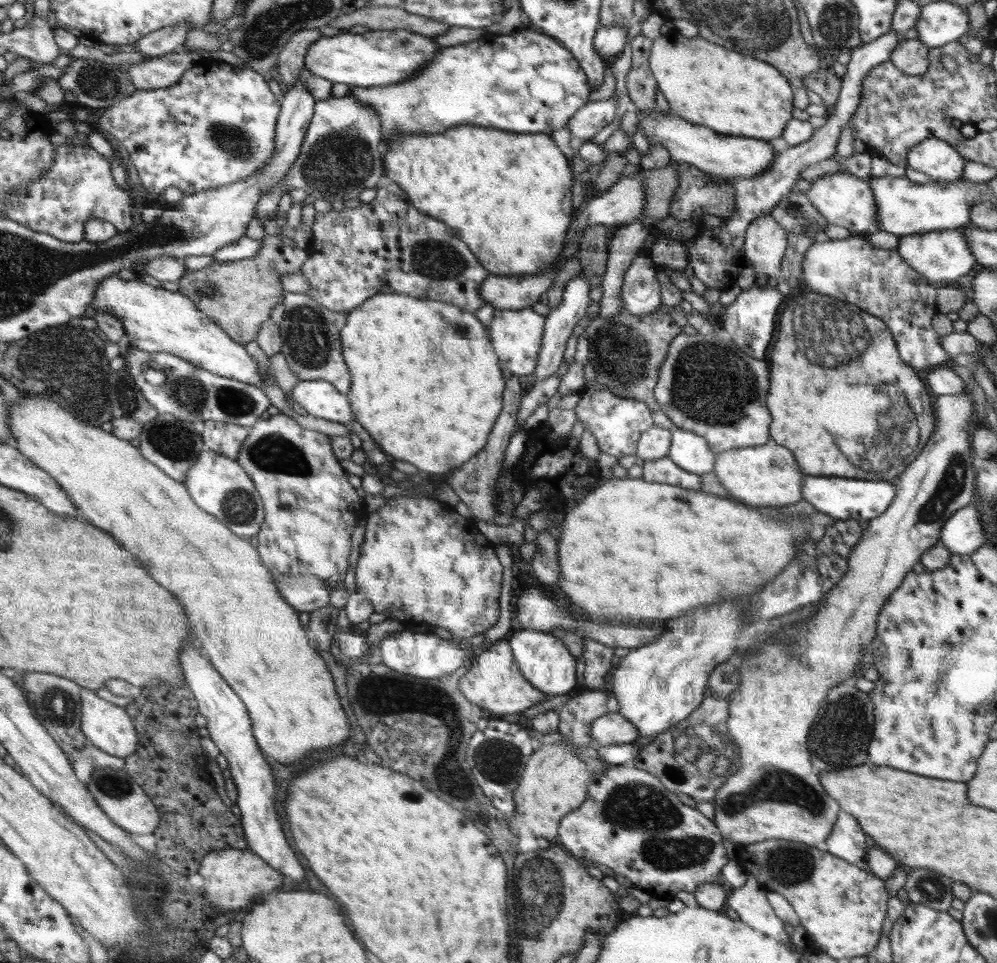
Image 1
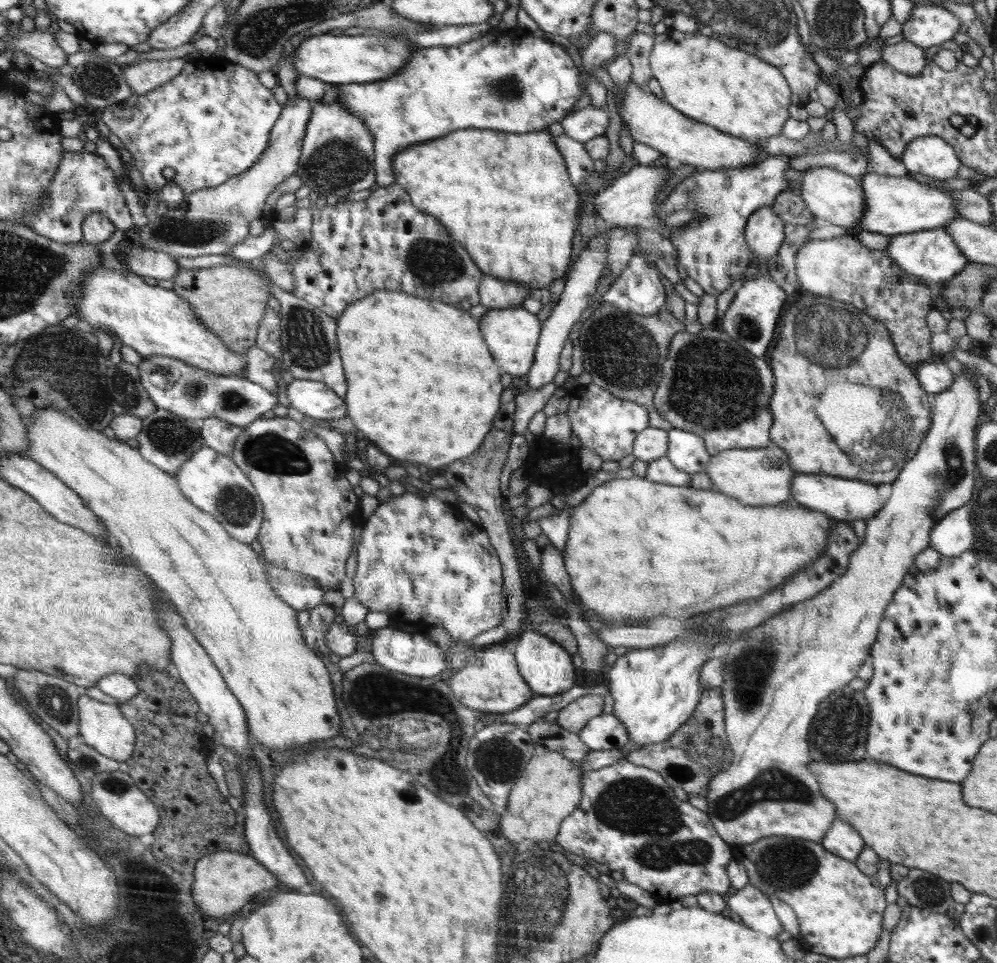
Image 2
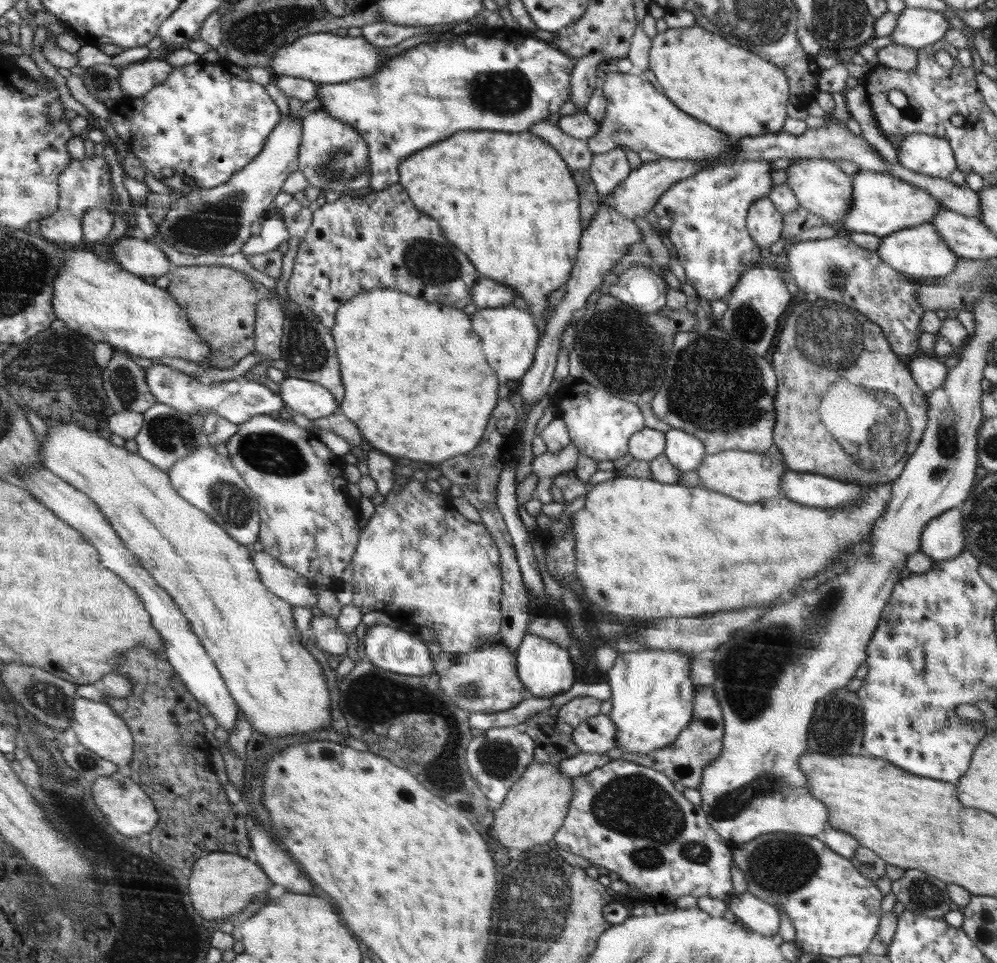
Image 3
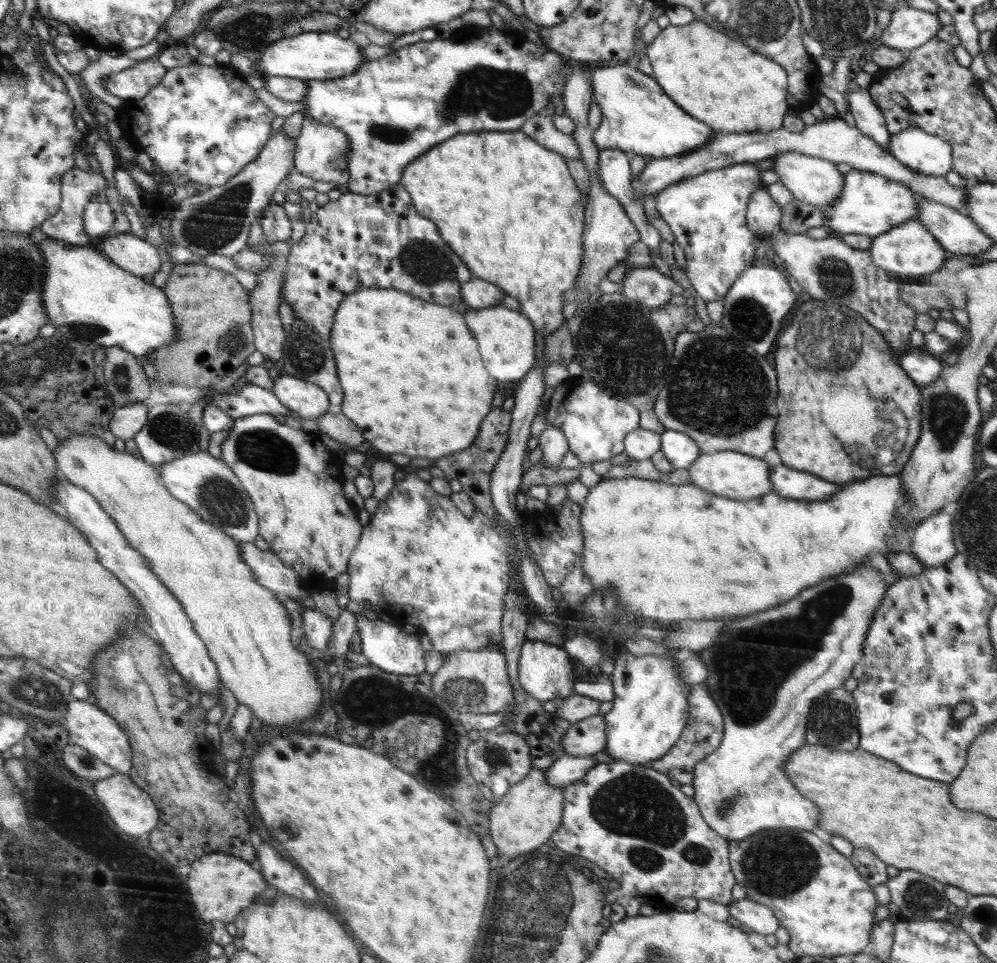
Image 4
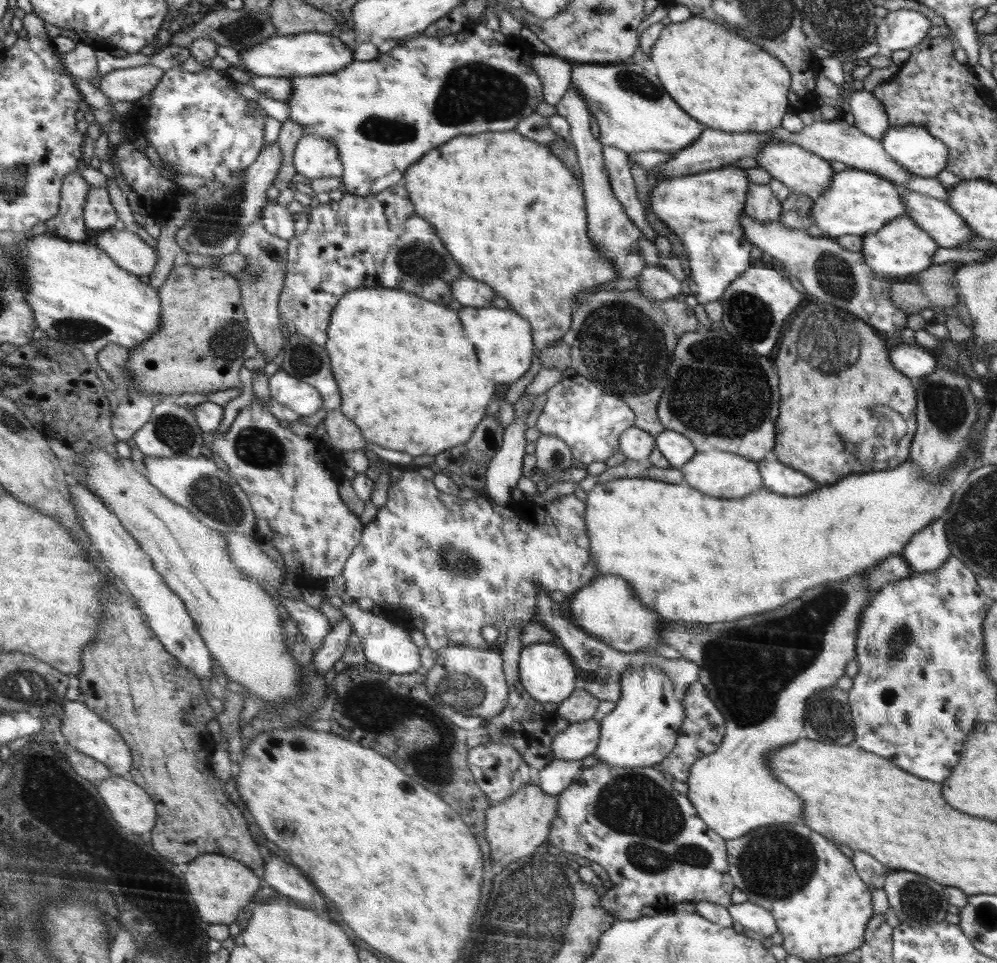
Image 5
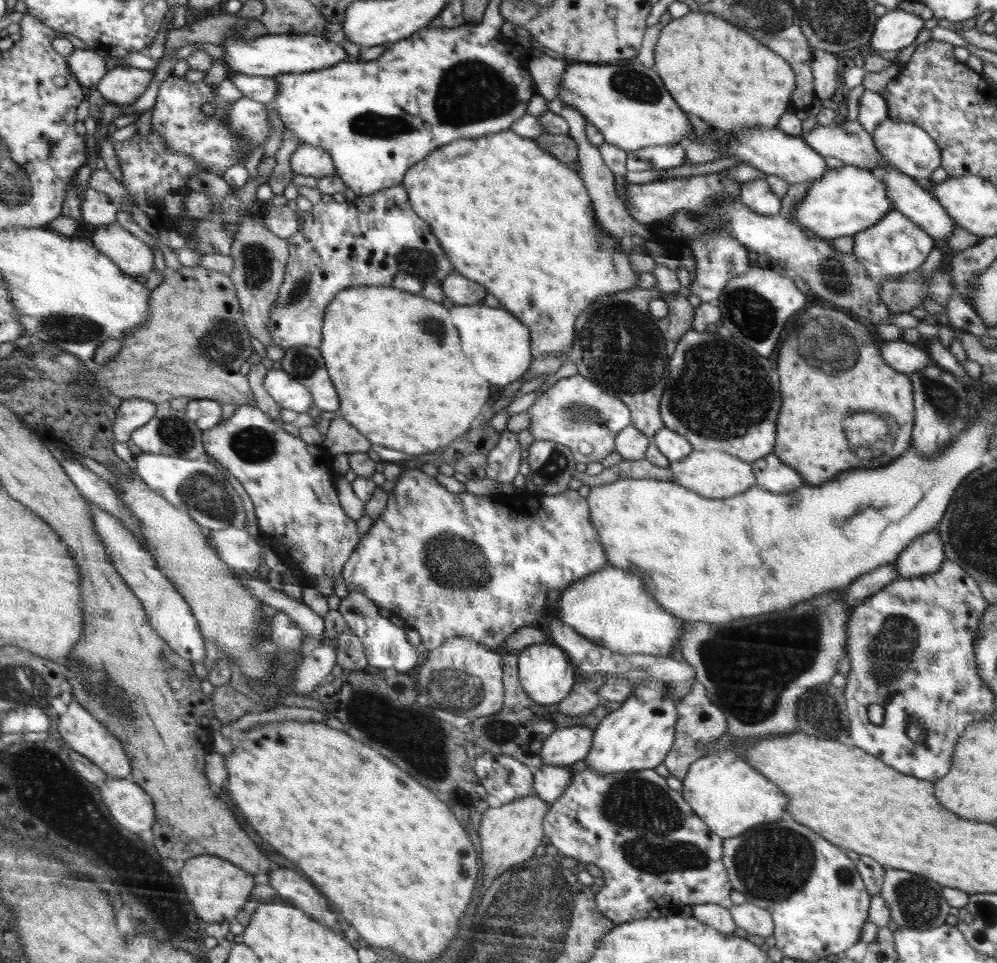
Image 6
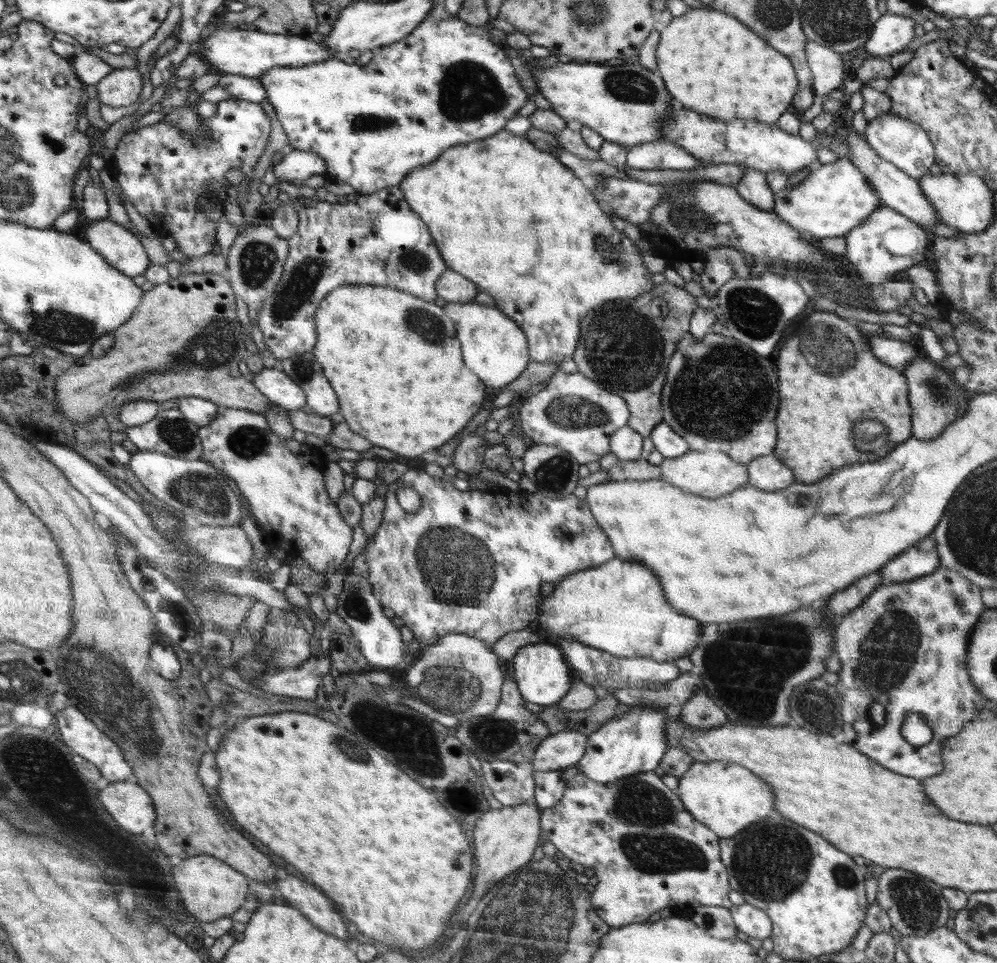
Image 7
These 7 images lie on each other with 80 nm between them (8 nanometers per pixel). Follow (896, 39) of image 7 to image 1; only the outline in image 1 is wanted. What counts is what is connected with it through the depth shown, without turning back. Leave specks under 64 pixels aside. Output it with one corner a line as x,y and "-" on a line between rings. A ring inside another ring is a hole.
937,1
924,5
920,15
914,30
918,32
917,39
928,49
958,41
962,35
969,34
970,18
964,13
964,6

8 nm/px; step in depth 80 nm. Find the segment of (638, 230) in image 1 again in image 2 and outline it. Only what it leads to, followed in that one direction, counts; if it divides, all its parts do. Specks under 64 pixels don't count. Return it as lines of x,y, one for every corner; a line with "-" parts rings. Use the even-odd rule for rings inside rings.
612,227
608,243
608,268
612,283
617,280
621,272
628,265
634,255
634,248
638,245
639,236
633,227

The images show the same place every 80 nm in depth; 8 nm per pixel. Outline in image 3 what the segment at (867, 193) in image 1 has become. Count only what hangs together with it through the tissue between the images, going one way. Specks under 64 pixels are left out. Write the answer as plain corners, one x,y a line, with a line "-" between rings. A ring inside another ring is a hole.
796,159
787,169
787,187
792,190
798,204
821,216
826,223
839,226
849,211
854,194
854,178
844,174
840,167
829,159

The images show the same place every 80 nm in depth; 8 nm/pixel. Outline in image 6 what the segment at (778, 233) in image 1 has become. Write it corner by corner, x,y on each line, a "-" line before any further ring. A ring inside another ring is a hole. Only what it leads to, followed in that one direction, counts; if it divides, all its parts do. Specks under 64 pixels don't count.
764,179
744,182
739,188
739,199
756,214
778,215
781,199
775,195

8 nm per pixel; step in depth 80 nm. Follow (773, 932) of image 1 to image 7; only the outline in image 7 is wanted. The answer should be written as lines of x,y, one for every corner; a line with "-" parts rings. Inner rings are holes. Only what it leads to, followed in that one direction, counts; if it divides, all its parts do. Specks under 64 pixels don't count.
751,904
732,905
729,908
735,927
752,938
764,941
771,935
773,924
770,917
762,909

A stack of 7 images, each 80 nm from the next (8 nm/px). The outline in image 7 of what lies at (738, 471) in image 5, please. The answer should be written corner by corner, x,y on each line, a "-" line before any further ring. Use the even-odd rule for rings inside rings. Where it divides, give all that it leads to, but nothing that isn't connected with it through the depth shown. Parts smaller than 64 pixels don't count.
690,450
676,458
664,458
664,462
659,467
662,481
704,499
724,497
750,484
748,466
736,462
735,459
732,459
728,454
724,454
724,452
712,452
712,450
698,452

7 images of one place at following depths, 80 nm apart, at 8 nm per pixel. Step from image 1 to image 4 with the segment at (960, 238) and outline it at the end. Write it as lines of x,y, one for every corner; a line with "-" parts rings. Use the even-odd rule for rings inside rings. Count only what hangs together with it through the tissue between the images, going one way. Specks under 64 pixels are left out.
919,220
903,222
902,225
896,225
895,228
878,237
872,237
868,251
876,267
912,279
941,271
944,262
948,262
948,258
951,258
950,252

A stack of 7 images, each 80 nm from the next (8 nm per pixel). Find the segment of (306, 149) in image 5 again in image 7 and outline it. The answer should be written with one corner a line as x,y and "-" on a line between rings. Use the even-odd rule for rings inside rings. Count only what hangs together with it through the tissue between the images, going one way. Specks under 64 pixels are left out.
287,150
286,156
279,163
273,164
272,172
281,182
308,180
314,175
326,175
327,162
315,152
307,150

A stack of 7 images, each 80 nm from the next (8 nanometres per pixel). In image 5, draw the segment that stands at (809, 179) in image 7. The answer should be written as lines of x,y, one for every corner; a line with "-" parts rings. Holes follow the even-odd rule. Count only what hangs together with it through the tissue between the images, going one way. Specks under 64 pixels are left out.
848,167
832,177
831,185
815,200
809,216
820,228
822,237
835,238
845,234
863,236
879,231
892,219
906,215
900,186
889,179
862,169

